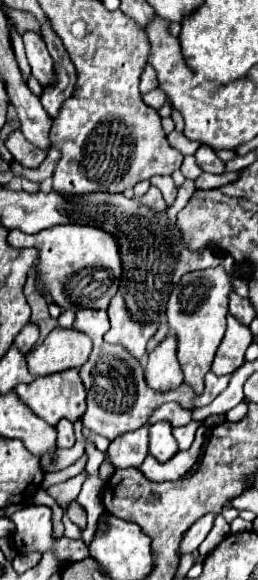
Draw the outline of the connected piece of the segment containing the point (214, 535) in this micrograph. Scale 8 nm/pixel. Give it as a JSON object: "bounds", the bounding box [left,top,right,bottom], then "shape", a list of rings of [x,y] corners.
{"bounds":[199,514,231,558],"shape":[[[219,514],[217,518],[215,518],[215,524],[213,524],[213,530],[207,534],[207,538],[203,540],[203,544],[199,546],[199,554],[205,558],[227,534],[231,532],[231,526],[227,524],[227,520]]]}

